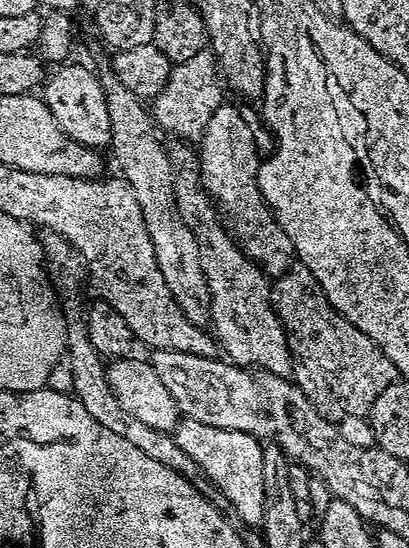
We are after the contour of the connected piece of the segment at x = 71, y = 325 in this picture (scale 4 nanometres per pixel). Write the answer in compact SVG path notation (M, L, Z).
M42 230L40 235L39 250L43 256L43 271L47 276L48 286L53 288L53 293L57 297L61 316L65 319L65 351L67 352L67 363L69 359L69 375L73 378L72 394L83 405L83 409L87 409L87 413L91 413L91 417L95 421L99 421L99 425L110 430L111 433L118 434L119 437L125 437L127 441L131 442L131 445L138 446L147 457L152 457L158 463L175 469L181 476L192 482L197 491L211 500L217 508L222 511L226 510L228 508L226 498L215 490L207 479L202 477L195 461L191 460L191 457L188 457L187 453L179 448L170 432L153 429L149 425L144 425L143 421L135 421L131 417L131 413L127 413L127 409L123 409L123 405L119 405L119 401L105 376L106 364L103 362L103 357L95 349L95 345L91 345L91 337L87 333L87 325L85 324L87 314L85 261L81 258L80 253L59 233Z

